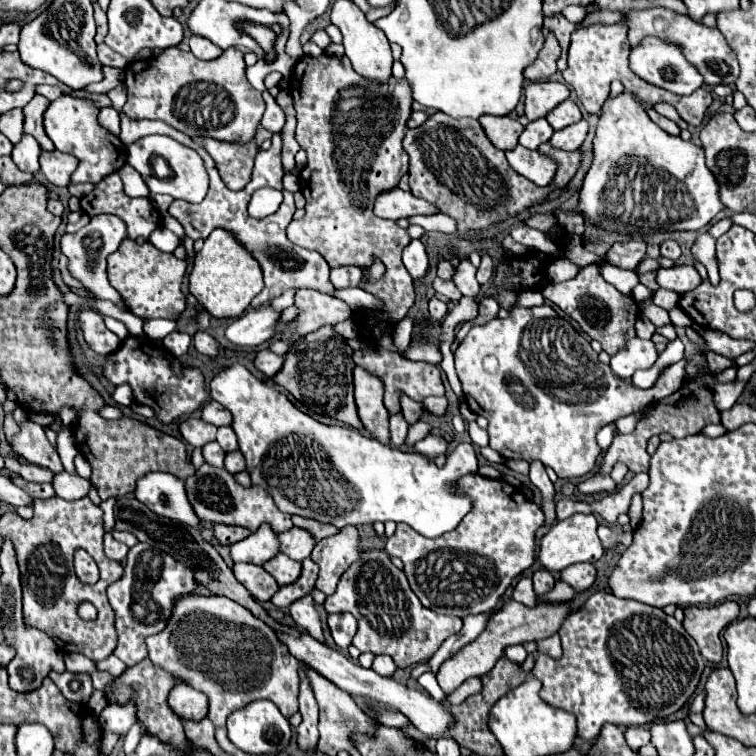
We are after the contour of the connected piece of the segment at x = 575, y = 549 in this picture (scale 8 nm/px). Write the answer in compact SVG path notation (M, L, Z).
M575 513L563 521L557 521L541 539L539 545L539 563L547 569L547 571L561 571L573 563L595 563L599 561L599 557L603 555L603 545L597 537L597 519L595 515L583 515L583 513Z

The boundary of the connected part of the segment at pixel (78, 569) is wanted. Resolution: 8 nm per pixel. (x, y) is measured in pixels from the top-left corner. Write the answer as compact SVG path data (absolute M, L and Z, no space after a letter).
M81 549L75 551L75 573L77 573L79 581L83 581L83 583L95 583L95 581L99 579L99 569L97 569L97 565L95 565L93 559L91 559L85 551L81 551Z

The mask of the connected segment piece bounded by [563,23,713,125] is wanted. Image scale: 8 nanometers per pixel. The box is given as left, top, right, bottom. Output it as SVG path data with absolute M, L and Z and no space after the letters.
M623 23L617 25L591 25L583 27L573 33L571 45L569 45L569 65L563 71L565 83L575 89L579 101L583 103L587 113L599 113L601 105L605 103L609 95L609 85L611 81L621 81L625 85L625 91L635 95L639 101L647 105L657 105L657 103L669 103L677 109L677 113L689 123L689 125L699 125L705 117L707 107L711 105L711 93L705 89L697 89L687 97L679 97L675 93L669 93L665 89L659 89L643 79L639 79L635 73L629 69L629 51L631 45L627 41L627 27Z

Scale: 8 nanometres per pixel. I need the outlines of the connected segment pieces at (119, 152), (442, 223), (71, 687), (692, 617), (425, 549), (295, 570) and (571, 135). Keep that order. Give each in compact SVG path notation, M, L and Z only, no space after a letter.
M61 95L51 101L45 111L45 131L55 143L55 149L71 153L79 159L77 171L71 175L71 183L99 183L103 177L119 171L127 161L127 147L123 141L99 125L99 107L91 99L79 99L71 95Z
M437 213L437 215L413 215L411 219L407 219L409 223L415 223L415 225L421 225L425 231L439 231L439 233L455 233L457 225L451 217L443 215L443 213Z
M51 671L49 677L53 679L53 683L59 687L59 691L65 695L65 699L73 701L73 703L87 703L91 693L93 693L93 685L89 675L79 675L79 673L71 673L71 671Z
M725 601L715 607L687 607L683 627L697 641L701 655L711 663L719 663L723 655L719 635L737 615L739 605L735 601Z
M465 475L463 479L459 479L459 491L463 491L471 499L473 507L453 531L449 531L437 539L427 539L427 537L419 535L415 529L407 527L405 523L397 523L397 531L393 537L387 539L385 551L389 549L387 551L389 555L399 557L403 561L403 565L405 565L403 571L409 579L409 585L425 607L429 607L435 613L465 617L465 615L495 609L499 603L499 597L513 583L513 579L521 571L525 571L527 567L533 565L533 561L535 561L533 537L535 537L535 531L543 523L543 513L519 489L515 489L513 485L509 485L503 479Z
M275 555L275 559L269 559L265 565L265 571L269 571L279 585L293 583L301 573L301 563L289 559L287 555Z
M581 119L581 121L579 121L579 123L575 123L575 125L569 125L569 127L565 127L565 129L555 131L549 143L551 143L555 149L575 151L575 149L579 149L579 147L581 147L581 143L585 141L587 129L589 129L589 127L587 127L587 121L585 121L585 119Z

